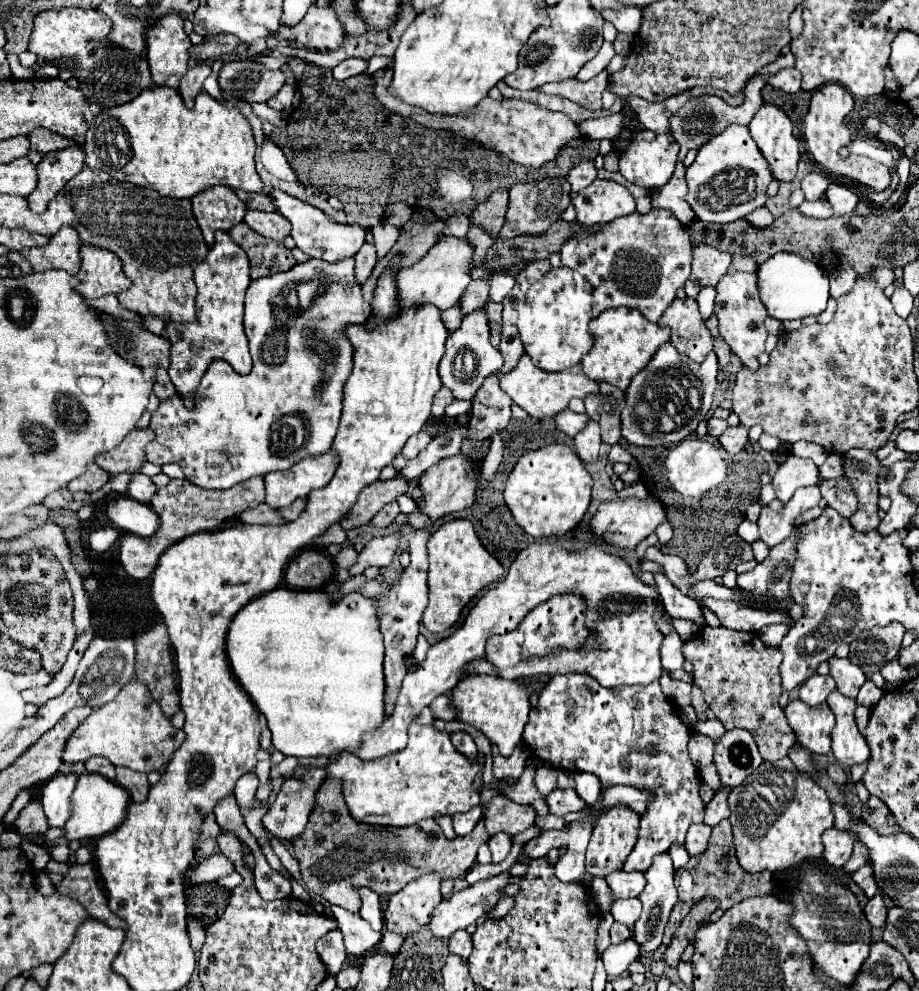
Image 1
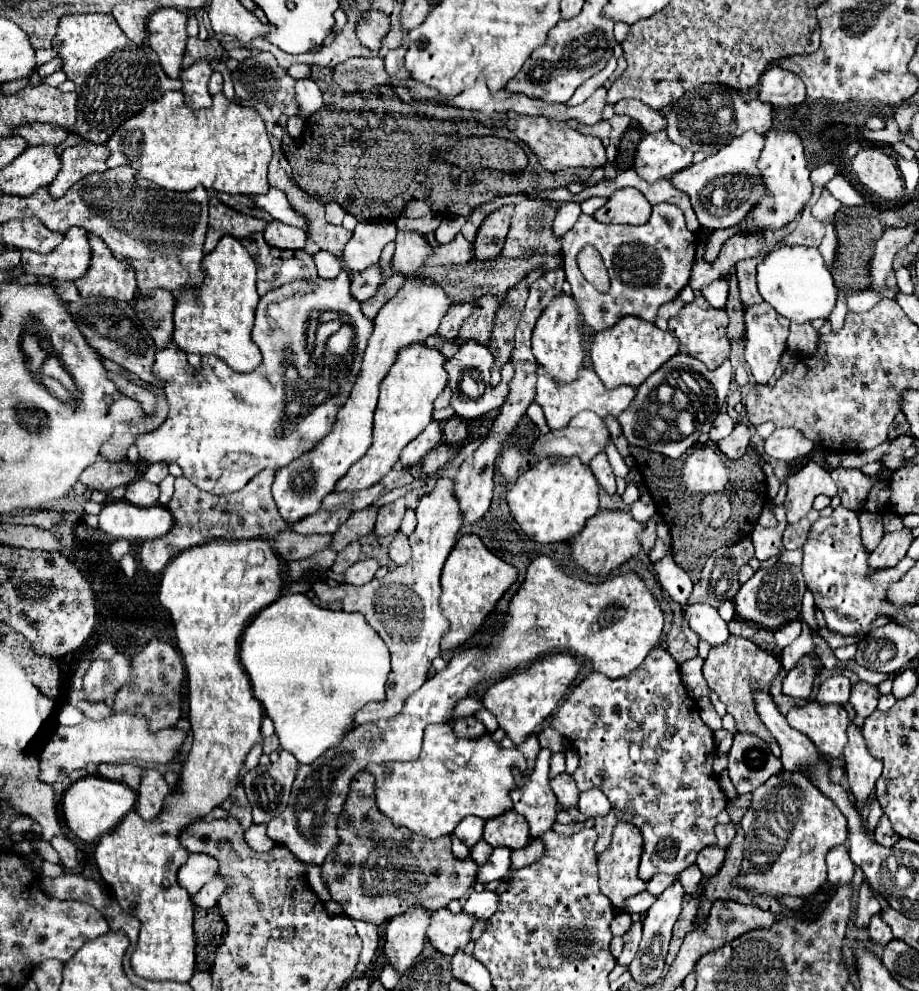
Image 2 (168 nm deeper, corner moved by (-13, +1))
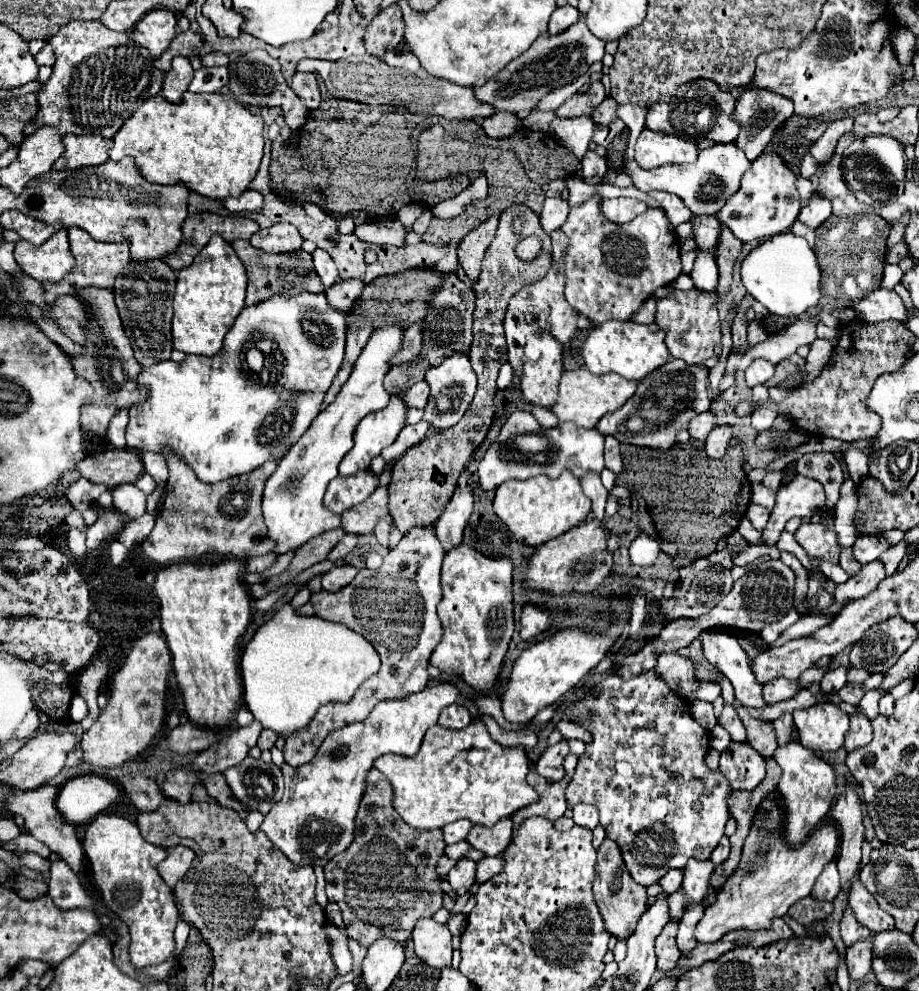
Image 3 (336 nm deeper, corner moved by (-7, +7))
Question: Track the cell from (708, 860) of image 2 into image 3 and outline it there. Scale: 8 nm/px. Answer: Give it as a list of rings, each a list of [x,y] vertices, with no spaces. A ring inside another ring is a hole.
[[[696,859],[688,861],[684,869],[682,887],[668,897],[670,921],[680,921],[688,905],[700,903],[706,897],[712,871],[714,871],[714,865],[710,861],[696,861]]]

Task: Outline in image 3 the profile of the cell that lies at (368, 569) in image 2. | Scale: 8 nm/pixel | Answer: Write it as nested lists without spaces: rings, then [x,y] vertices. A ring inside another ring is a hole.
[[[334,565],[330,571],[324,573],[322,577],[322,589],[324,591],[338,591],[342,587],[346,587],[354,577],[356,577],[356,569],[354,567],[348,567],[348,565]]]

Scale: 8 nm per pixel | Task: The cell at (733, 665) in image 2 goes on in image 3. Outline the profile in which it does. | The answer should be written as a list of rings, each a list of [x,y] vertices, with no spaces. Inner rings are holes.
[[[736,701],[736,711],[742,717],[742,723],[744,723],[746,731],[748,731],[748,743],[758,753],[762,753],[762,757],[770,757],[776,751],[776,747],[778,747],[772,723],[764,723],[764,721],[758,721],[758,719],[750,717],[746,713],[746,709],[740,705],[740,701]]]

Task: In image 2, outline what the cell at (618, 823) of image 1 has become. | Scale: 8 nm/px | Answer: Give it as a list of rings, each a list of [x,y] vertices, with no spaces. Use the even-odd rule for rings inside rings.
[[[624,821],[624,823],[616,823],[614,833],[612,833],[612,843],[608,845],[608,849],[604,853],[598,855],[598,875],[600,875],[600,891],[612,901],[612,905],[616,909],[622,909],[624,901],[630,895],[642,893],[644,891],[644,881],[640,881],[638,877],[638,863],[640,863],[640,855],[642,855],[642,835],[640,831],[636,831],[636,827],[632,827],[632,823]]]

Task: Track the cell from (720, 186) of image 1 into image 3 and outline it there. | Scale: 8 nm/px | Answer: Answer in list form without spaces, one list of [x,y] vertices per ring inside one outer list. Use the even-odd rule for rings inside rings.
[[[734,143],[728,145],[714,145],[710,149],[702,149],[698,155],[696,163],[690,165],[662,165],[658,169],[642,169],[630,155],[630,159],[624,163],[622,173],[632,177],[632,183],[636,189],[648,193],[648,191],[666,191],[678,195],[684,205],[694,213],[694,215],[716,215],[718,209],[726,203],[726,199],[738,191],[742,175],[748,171],[750,161],[738,149]]]

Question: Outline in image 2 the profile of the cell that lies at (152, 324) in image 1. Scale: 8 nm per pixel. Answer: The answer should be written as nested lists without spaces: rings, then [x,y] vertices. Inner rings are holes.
[[[346,269],[334,279],[302,279],[268,291],[260,297],[252,331],[252,339],[262,351],[262,365],[246,375],[236,373],[212,355],[202,357],[202,369],[196,371],[190,367],[186,353],[168,341],[168,347],[156,353],[154,373],[168,381],[164,393],[170,411],[158,431],[138,437],[136,447],[140,457],[148,465],[158,461],[178,463],[184,477],[198,489],[214,495],[228,495],[240,491],[262,469],[278,471],[312,451],[336,423],[336,415],[346,403],[360,373],[362,355],[374,327],[360,305],[360,301],[352,299],[350,273]],[[312,311],[338,311],[348,317],[356,333],[350,369],[324,373],[312,361],[306,349],[306,325]],[[290,401],[302,403],[300,415],[294,417],[286,411]]]

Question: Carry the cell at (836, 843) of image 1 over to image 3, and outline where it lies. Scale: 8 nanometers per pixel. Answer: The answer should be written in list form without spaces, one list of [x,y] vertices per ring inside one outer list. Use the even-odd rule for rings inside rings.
[[[830,861],[824,867],[822,875],[818,877],[810,897],[816,899],[816,901],[834,901],[838,891],[840,891],[840,875],[838,875],[838,869],[836,869],[836,861]]]

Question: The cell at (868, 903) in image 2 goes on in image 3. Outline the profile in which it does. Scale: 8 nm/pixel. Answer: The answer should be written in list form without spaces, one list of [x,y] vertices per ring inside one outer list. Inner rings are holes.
[[[846,907],[844,917],[840,921],[840,933],[842,933],[842,941],[846,947],[854,945],[854,941],[862,941],[862,937],[870,935],[870,929],[866,929],[864,925],[860,925],[854,917],[854,913],[850,913],[850,909]]]

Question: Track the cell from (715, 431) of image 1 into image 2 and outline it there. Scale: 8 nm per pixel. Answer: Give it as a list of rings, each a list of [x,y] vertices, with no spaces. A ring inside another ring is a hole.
[[[720,413],[720,415],[716,417],[712,429],[710,429],[710,439],[712,439],[714,443],[718,443],[720,439],[728,437],[732,429],[734,429],[734,421],[732,421],[732,417],[730,417],[728,413]]]

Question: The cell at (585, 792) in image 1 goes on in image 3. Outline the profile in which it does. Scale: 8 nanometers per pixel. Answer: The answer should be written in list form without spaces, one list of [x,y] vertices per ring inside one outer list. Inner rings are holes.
[[[580,803],[574,809],[574,823],[580,825],[580,827],[586,827],[586,829],[594,829],[598,825],[598,809],[594,805],[586,805],[586,803]]]

